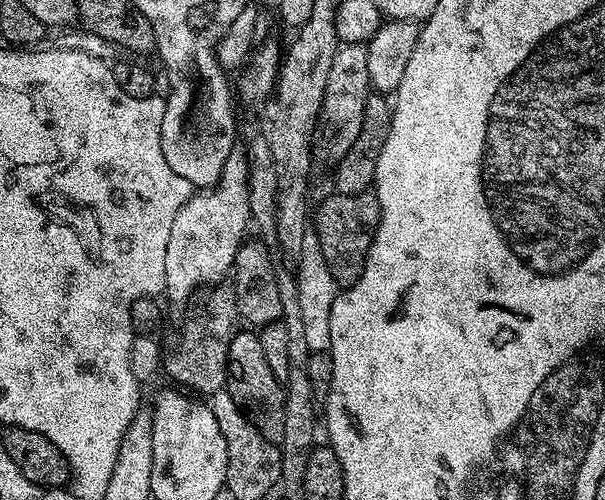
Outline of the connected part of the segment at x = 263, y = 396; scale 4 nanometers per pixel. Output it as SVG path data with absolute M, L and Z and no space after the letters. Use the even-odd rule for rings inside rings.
M238 330L229 347L229 360L225 371L224 391L235 398L235 402L244 410L249 420L267 438L267 442L280 445L284 432L284 406L286 389L282 381L271 374L267 366L267 357L263 355L260 335L253 330ZM249 331L249 332L245 332Z

